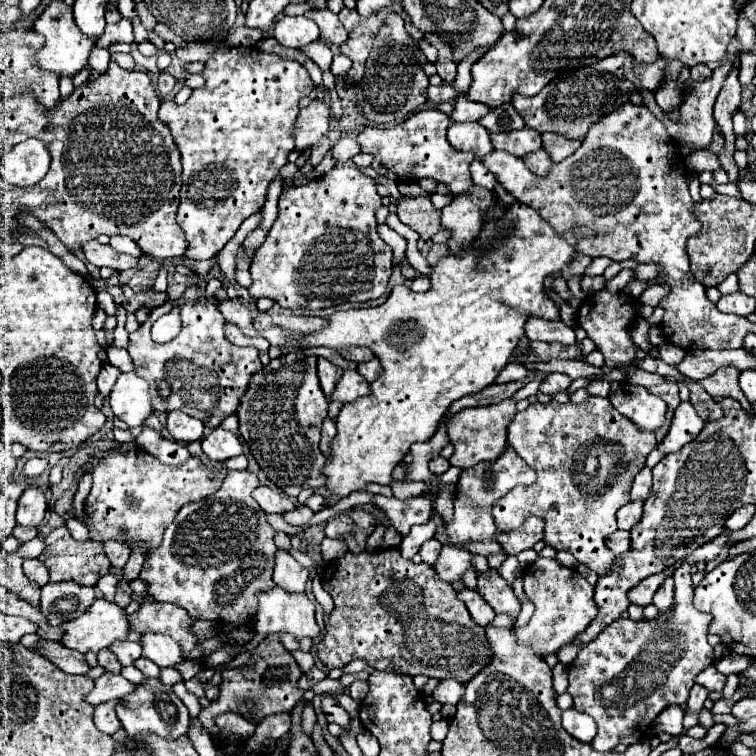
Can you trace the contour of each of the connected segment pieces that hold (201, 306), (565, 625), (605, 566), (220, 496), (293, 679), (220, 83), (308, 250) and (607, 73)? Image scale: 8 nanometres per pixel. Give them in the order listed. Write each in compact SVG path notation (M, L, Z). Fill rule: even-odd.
M204 296L200 302L186 300L180 306L182 332L168 344L156 344L150 338L150 328L160 316L172 312L174 306L174 302L166 302L152 310L148 320L136 332L130 334L130 344L126 350L136 364L136 374L150 382L148 386L152 394L156 392L156 386L162 380L172 386L172 396L168 400L162 400L160 396L152 398L152 406L156 412L180 410L188 416L202 420L208 428L218 428L226 416L236 412L240 396L246 392L252 374L262 368L258 350L238 348L230 344L224 336L224 316L216 306L216 298L206 304Z
M538 556L524 570L524 592L534 602L536 610L530 618L528 626L514 628L518 642L532 646L538 654L558 652L564 644L570 644L598 614L598 606L594 602L594 586L574 568L562 566L554 558Z
M590 396L580 404L562 404L562 402L536 402L530 404L524 412L518 412L508 426L508 444L518 452L518 456L536 470L538 478L532 486L518 486L508 496L500 498L494 504L496 526L504 532L514 530L522 524L528 514L542 516L546 520L544 542L554 550L570 552L578 562L586 564L598 574L606 574L614 562L612 550L606 548L608 534L616 532L616 512L620 506L630 502L630 486L636 472L646 464L646 456L656 448L654 432L640 430L634 422L628 422L608 398Z
M232 470L216 494L180 508L176 520L166 528L162 544L146 558L140 572L154 600L174 602L200 620L252 622L258 610L256 592L274 586L272 568L276 554L274 528L252 498L256 486L256 474Z
M272 634L272 636L266 636L250 654L250 660L244 664L244 666L238 666L238 668L226 668L222 672L222 684L220 684L220 696L216 702L212 702L208 708L204 708L200 712L200 722L202 726L206 728L208 734L216 736L218 734L218 728L214 724L214 718L220 714L220 712L238 712L236 710L236 702L240 704L242 700L252 700L256 702L256 718L258 722L262 722L262 718L270 716L270 714L276 714L276 712L290 712L296 702L302 700L302 690L296 686L298 678L300 678L302 670L298 668L294 656L282 646L280 642L280 636L278 634Z
M244 46L216 48L214 56L204 62L202 76L206 78L206 84L202 88L196 88L184 106L178 106L174 102L162 102L160 112L158 112L160 122L164 122L170 128L172 138L174 138L174 142L176 142L180 154L182 154L182 166L184 166L184 170L182 170L182 196L180 196L180 208L178 208L178 226L184 230L184 234L188 238L188 250L186 250L184 256L192 258L192 260L210 260L210 258L214 258L232 240L232 236L236 234L236 230L240 228L240 224L248 216L256 214L264 206L268 184L280 172L280 168L288 162L288 154L294 150L294 124L296 124L296 118L300 114L298 100L304 98L304 96L308 96L314 90L314 82L308 76L308 72L306 72L304 66L300 66L298 62L292 62L292 60L284 60L284 58L280 58L276 54L266 54L266 52L258 50L256 46L250 46L250 48L244 48Z
M334 166L320 178L286 188L278 200L278 218L252 258L250 296L272 298L278 306L290 310L318 310L340 306L340 302L366 302L384 296L392 274L392 248L376 232L374 212L382 206L376 186L376 180L356 166Z
M620 52L608 56L586 70L574 70L568 74L556 76L550 84L542 88L538 96L526 98L516 94L512 104L520 110L526 126L534 128L536 132L556 132L564 134L566 138L584 138L592 122L598 122L608 112L616 110L624 102L630 100L632 92L650 90L654 92L664 80L664 58L658 58L654 64L638 64L630 54Z

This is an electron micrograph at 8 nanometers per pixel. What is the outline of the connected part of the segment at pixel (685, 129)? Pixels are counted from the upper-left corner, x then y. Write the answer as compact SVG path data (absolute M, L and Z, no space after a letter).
M728 60L728 62L724 62L722 66L714 68L714 72L712 72L712 76L710 76L708 80L704 80L704 82L692 82L692 86L690 86L690 90L688 90L688 94L686 94L686 98L684 98L684 102L682 102L682 106L680 106L680 116L682 116L682 122L680 122L680 124L670 122L670 120L664 116L664 112L658 108L658 104L656 104L654 100L644 100L644 104L656 114L656 118L660 118L660 120L666 124L668 134L670 134L678 144L688 144L688 146L692 146L694 150L702 150L702 148L706 148L706 146L710 144L710 140L712 140L712 132L714 132L714 126L716 126L716 122L714 122L714 118L712 118L712 106L714 106L716 96L718 96L720 88L724 86L724 80L726 80L726 76L730 74L730 70L732 70L732 62Z

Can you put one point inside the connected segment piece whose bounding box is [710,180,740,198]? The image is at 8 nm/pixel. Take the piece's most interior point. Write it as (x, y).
(729, 189)

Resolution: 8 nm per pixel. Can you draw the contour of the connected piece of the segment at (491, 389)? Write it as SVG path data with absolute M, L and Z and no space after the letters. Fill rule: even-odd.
M534 372L528 374L528 378L522 378L522 380L516 380L516 382L508 382L508 384L490 384L486 386L482 392L476 392L476 394L468 394L460 400L456 400L448 412L448 416L444 418L444 424L450 420L450 416L454 416L456 412L460 412L462 408L470 408L470 406L488 406L488 404L496 404L496 402L502 402L504 398L510 398L518 388L522 388L524 384L528 384L530 380L534 380Z

